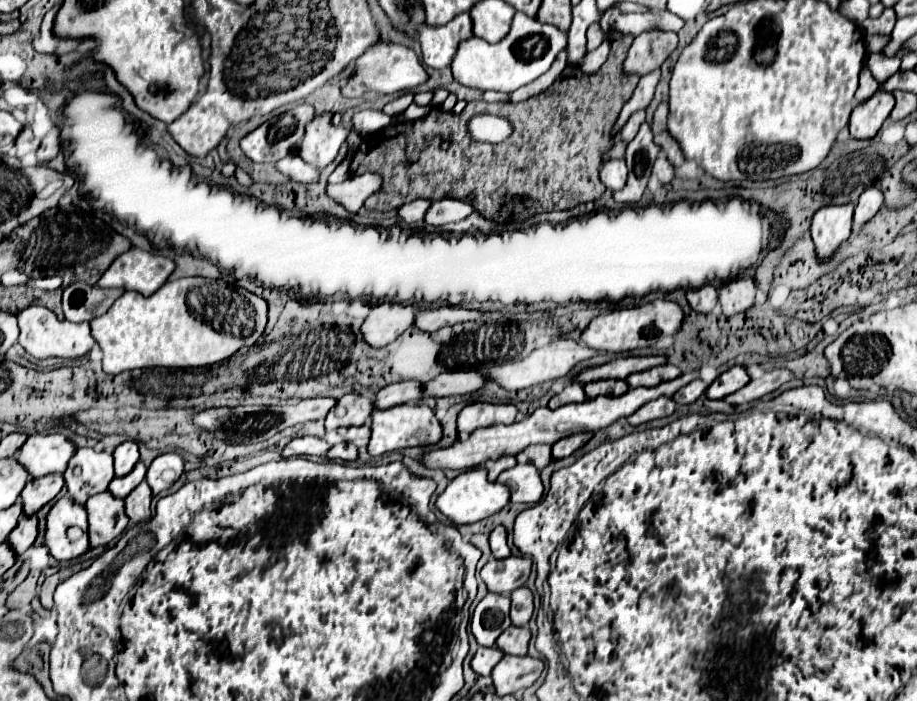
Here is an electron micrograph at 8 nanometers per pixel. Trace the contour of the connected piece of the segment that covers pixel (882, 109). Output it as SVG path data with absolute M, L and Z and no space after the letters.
M875 93L865 103L857 105L851 113L849 131L855 139L871 139L877 135L883 121L889 117L895 105L895 97L889 93Z

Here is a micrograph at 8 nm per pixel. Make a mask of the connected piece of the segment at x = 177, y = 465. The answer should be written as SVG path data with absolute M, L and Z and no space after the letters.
M165 453L153 459L147 471L147 483L153 489L153 495L169 489L183 473L183 459L179 453Z

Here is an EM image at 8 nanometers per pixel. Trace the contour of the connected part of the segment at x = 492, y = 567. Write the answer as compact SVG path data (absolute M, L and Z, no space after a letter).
M507 557L507 559L491 559L481 569L481 579L485 581L491 593L507 595L519 587L523 587L531 573L529 557Z

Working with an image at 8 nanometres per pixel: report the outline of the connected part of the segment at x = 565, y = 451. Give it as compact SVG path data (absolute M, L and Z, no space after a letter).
M577 433L577 435L571 435L571 437L565 437L565 439L557 441L557 445L553 445L553 459L569 457L579 447L583 447L591 437L593 437L593 433Z

